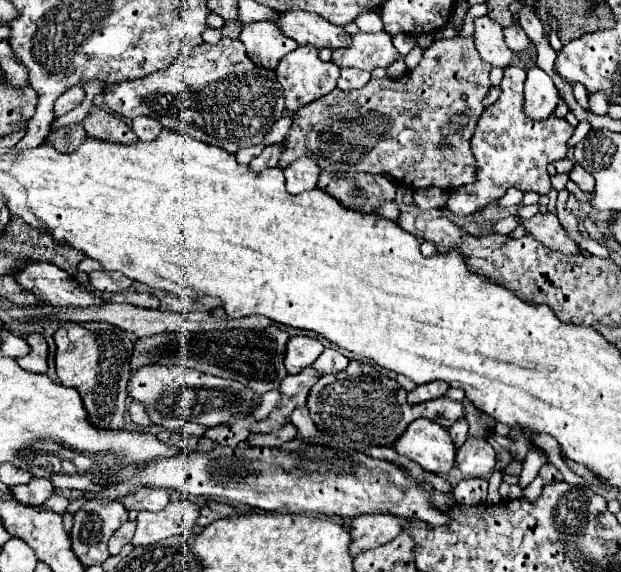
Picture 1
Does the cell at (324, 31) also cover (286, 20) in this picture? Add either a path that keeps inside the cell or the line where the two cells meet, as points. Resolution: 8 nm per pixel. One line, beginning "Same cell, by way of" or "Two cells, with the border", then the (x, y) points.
Same cell, by way of (308, 23)

